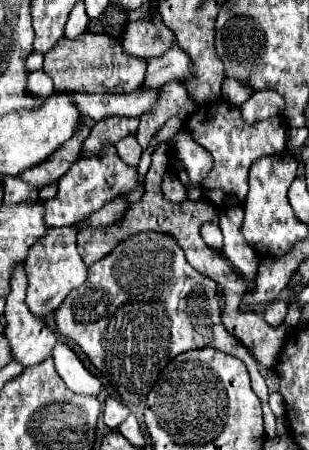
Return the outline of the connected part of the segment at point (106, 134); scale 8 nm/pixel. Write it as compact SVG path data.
M109 116L99 120L85 138L85 144L81 146L81 156L99 156L109 144L115 146L119 140L133 136L137 132L137 126L139 118Z

